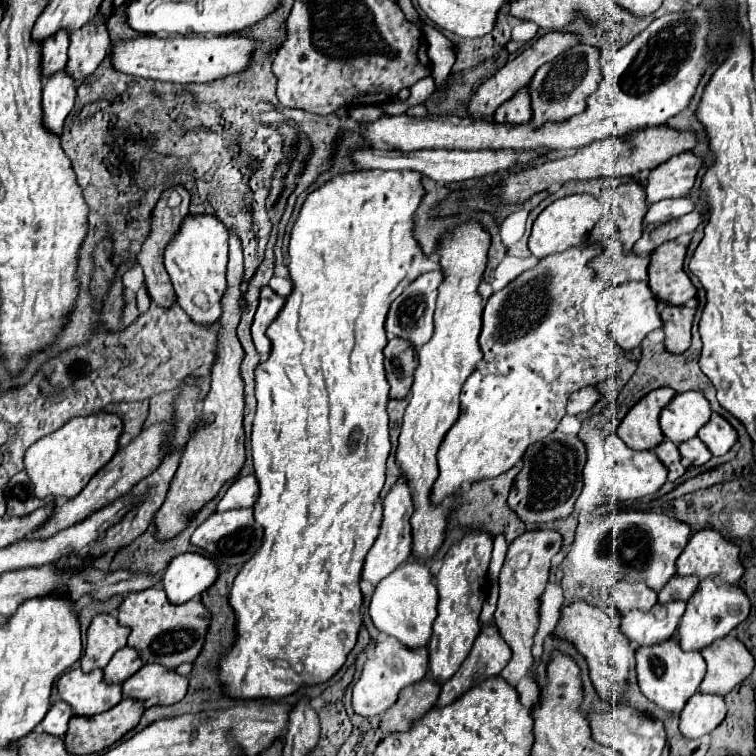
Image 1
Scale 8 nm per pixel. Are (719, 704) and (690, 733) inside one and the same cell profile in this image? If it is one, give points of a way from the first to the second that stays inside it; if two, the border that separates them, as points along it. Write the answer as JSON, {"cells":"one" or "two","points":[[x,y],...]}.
{"cells":"one","points":[[708,719],[692,730]]}

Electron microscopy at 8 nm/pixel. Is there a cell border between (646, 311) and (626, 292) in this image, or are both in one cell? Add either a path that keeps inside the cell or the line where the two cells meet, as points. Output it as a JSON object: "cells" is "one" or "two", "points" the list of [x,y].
{"cells":"one","points":[[634,305]]}

